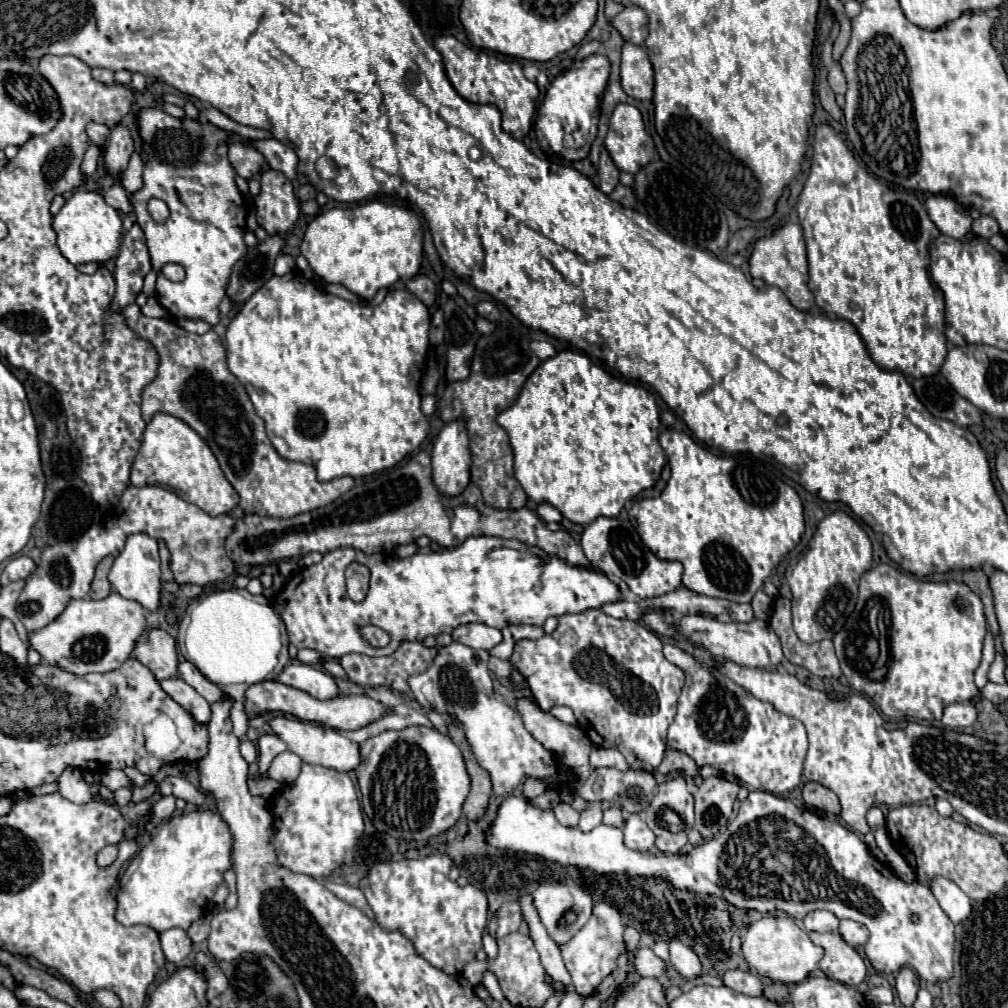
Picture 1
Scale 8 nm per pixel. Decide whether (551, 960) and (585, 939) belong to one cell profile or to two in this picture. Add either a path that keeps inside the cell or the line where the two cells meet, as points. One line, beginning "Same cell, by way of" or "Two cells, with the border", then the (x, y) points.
Two cells, with the border (560, 946), (565, 967), (567, 968), (567, 971), (571, 974), (572, 984), (575, 986), (576, 992)

